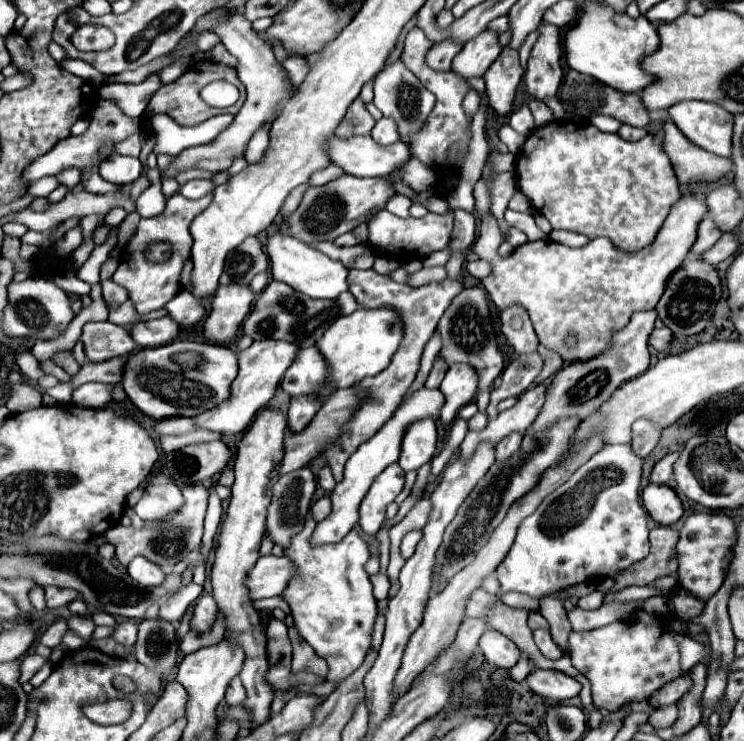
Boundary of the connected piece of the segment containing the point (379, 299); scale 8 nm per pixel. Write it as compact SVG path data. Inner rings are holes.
M351 269L347 275L347 283L349 283L349 291L355 295L357 303L363 307L381 307L381 305L391 305L399 311L399 315L403 317L405 323L405 337L397 349L397 353L393 355L391 363L387 369L383 369L379 375L375 377L367 377L361 381L363 389L369 391L369 397L375 403L369 403L367 409L363 409L363 413L355 415L355 421L347 423L347 429L343 431L341 437L341 445L339 447L331 447L327 449L325 457L329 461L329 467L333 471L335 481L339 483L343 479L343 465L345 461L357 451L357 447L361 443L365 443L367 439L371 439L381 427L383 423L387 423L391 419L391 415L395 413L395 409L401 405L403 401L403 393L407 393L409 385L413 383L417 371L419 371L419 361L423 355L423 349L427 345L427 341L431 339L431 335L435 333L435 327L443 315L443 311L447 309L447 305L451 303L451 299L461 293L463 289L463 279L443 279L439 283L429 283L423 287L411 287L411 285L403 285L393 281L391 277L383 277L377 275L373 269L369 271L361 271L361 269Z

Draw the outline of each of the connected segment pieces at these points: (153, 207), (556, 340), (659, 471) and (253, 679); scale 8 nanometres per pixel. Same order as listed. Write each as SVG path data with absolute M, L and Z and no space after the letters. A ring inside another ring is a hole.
M149 169L149 181L151 181L149 188L136 200L136 211L143 218L161 214L166 206L166 198L161 190L161 173L159 173L159 169Z
M697 191L697 193L683 193L681 199L671 207L663 227L659 229L655 241L639 251L627 253L617 249L615 245L611 245L611 241L607 237L597 237L593 241L589 241L585 247L567 247L567 245L559 245L551 239L543 239L543 241L535 241L535 243L525 243L521 247L517 247L511 257L501 259L499 257L499 247L504 242L502 234L498 228L498 222L493 213L489 213L481 225L479 225L479 237L475 241L475 245L471 247L471 251L475 251L479 257L491 261L491 275L485 277L481 283L483 287L489 291L493 303L497 305L497 309L505 309L507 305L519 303L525 307L525 311L531 317L533 329L539 337L539 341L547 347L553 349L557 353L561 353L561 357L571 363L575 359L583 361L583 359L591 359L595 355L599 355L603 349L607 349L609 339L613 335L613 331L623 329L633 313L639 311L651 311L655 309L663 289L665 289L665 281L667 277L683 263L683 259L687 257L687 253L691 251L693 243L697 241L697 229L699 223L703 221L703 217L707 215L707 203L705 203L705 193ZM567 335L575 335L577 337L577 345L573 349L565 347L565 337Z
M667 453L655 467L653 467L653 473L651 473L651 483L657 483L657 485L669 485L671 479L673 479L673 463L677 461L679 453Z
M265 407L257 413L249 429L243 433L237 451L235 451L235 483L231 493L231 503L227 509L227 519L221 525L219 535L219 547L215 551L215 563L211 573L213 583L213 597L219 605L219 611L225 615L227 631L237 633L239 645L245 649L247 659L239 673L243 687L247 689L247 711L251 713L251 721L261 725L269 719L269 707L273 699L271 687L265 683L265 671L267 671L267 655L265 655L265 635L261 631L259 613L251 607L251 599L247 597L247 589L243 589L243 577L247 575L247 569L259 559L259 545L261 537L265 533L265 519L267 519L267 507L271 497L267 497L269 483L275 475L275 469L279 467L283 459L283 439L285 439L285 427L287 417L277 407Z

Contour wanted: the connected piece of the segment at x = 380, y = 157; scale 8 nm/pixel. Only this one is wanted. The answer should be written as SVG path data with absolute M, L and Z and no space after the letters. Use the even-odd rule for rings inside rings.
M331 135L325 145L331 163L353 177L387 177L411 157L405 143L383 147L369 135L349 139Z

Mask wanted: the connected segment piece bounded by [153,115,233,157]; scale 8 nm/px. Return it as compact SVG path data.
M159 115L153 121L153 131L157 137L157 143L153 147L155 155L167 153L167 155L179 155L181 151L197 145L207 145L219 137L221 131L225 131L233 123L233 115L215 115L201 125L195 127L183 127L167 115Z

